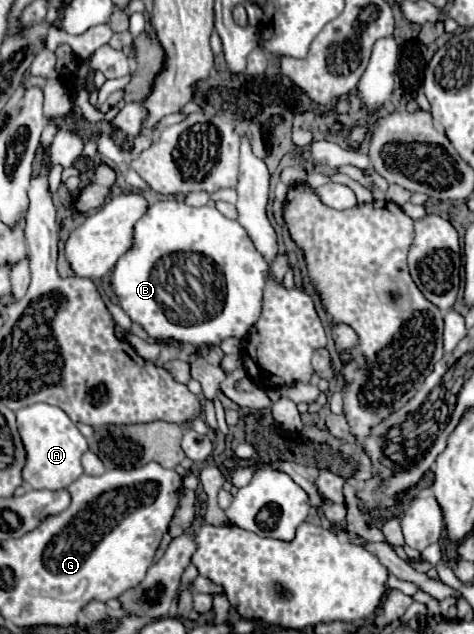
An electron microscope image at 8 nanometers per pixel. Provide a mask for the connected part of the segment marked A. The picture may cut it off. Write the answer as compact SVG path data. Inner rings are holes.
M35 403L35 405L23 407L17 411L17 427L19 427L19 435L25 445L25 453L27 453L25 465L21 471L27 487L31 487L31 489L63 489L83 475L81 457L89 451L87 439L81 435L81 431L75 427L75 423L67 417L65 411L61 411L59 407L49 405L49 403Z

